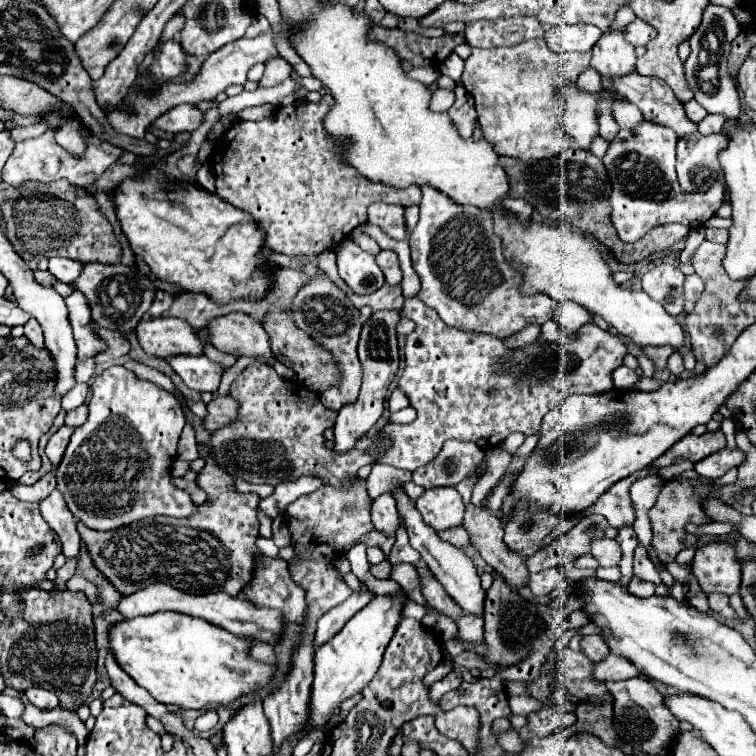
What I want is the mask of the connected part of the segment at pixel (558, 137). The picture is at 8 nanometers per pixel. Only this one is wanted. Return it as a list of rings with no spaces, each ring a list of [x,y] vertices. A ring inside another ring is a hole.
[[[544,39],[524,41],[516,47],[494,47],[494,49],[472,49],[462,73],[462,85],[474,97],[482,135],[494,145],[496,153],[532,163],[538,159],[554,159],[572,145],[572,137],[560,127],[560,115],[564,113],[564,99],[558,91],[572,85],[578,75],[588,69],[590,53],[554,53],[548,49]]]

